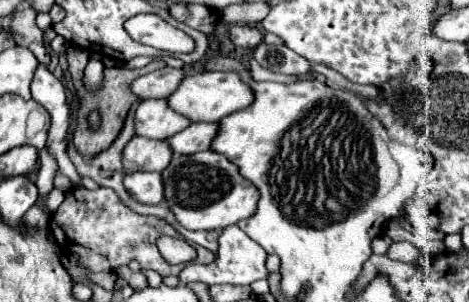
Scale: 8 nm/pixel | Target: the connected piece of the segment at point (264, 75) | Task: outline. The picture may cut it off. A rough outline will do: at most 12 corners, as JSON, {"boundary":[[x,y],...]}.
{"boundary":[[253,57],[249,63],[255,81],[293,83],[295,76],[269,72]]}

